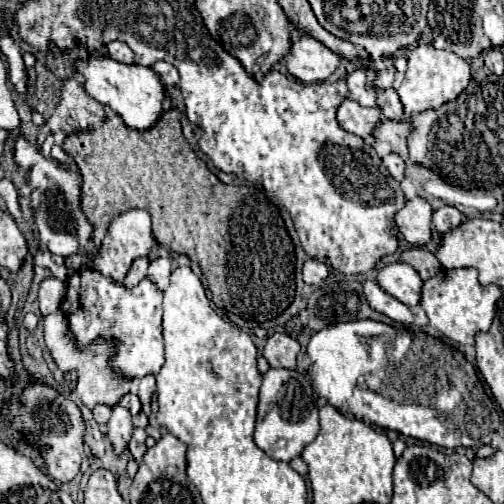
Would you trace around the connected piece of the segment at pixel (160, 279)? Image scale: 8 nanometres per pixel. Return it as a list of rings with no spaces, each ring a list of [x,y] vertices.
[[[168,256],[156,258],[150,262],[148,276],[152,278],[152,282],[156,282],[156,286],[160,286],[160,290],[166,290],[170,284],[170,270],[172,270],[172,258]]]

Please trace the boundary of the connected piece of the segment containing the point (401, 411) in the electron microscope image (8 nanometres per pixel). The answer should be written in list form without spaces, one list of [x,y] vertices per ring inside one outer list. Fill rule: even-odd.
[[[376,320],[334,324],[322,328],[310,338],[308,356],[312,362],[308,374],[312,378],[314,392],[326,398],[328,404],[340,410],[340,414],[346,418],[396,430],[404,436],[412,436],[442,448],[478,448],[482,444],[490,444],[492,434],[500,424],[496,406],[486,394],[474,366],[460,350],[422,330],[412,332],[408,328],[394,328]]]

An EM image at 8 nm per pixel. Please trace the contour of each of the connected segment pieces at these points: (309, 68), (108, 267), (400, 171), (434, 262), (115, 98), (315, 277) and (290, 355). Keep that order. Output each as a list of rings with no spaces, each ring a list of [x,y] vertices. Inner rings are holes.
[[[304,36],[292,44],[292,52],[286,56],[288,72],[304,84],[324,82],[340,66],[342,56],[326,48],[312,36]]]
[[[128,210],[128,212],[120,214],[120,216],[116,216],[110,222],[108,232],[106,232],[106,236],[102,240],[102,246],[100,246],[100,250],[98,250],[96,258],[94,258],[96,260],[94,268],[100,270],[102,274],[124,280],[132,260],[138,258],[140,254],[148,256],[152,244],[154,244],[154,236],[152,236],[152,230],[150,230],[150,214],[146,210]]]
[[[388,154],[384,158],[384,166],[388,168],[388,172],[392,174],[392,178],[396,178],[398,182],[404,180],[404,160],[398,154]]]
[[[408,248],[402,252],[402,260],[410,264],[422,280],[430,280],[442,268],[434,252],[430,252],[428,248]]]
[[[94,54],[88,58],[88,62],[78,60],[76,68],[86,78],[84,88],[88,90],[88,94],[100,104],[110,106],[116,114],[120,114],[128,128],[136,128],[140,132],[150,130],[164,114],[164,102],[168,100],[166,88],[160,74],[156,74],[152,68],[144,68],[138,64],[128,66],[112,58],[100,58]]]
[[[308,258],[304,262],[302,274],[304,274],[304,282],[306,284],[322,284],[328,278],[330,270],[328,270],[328,266],[324,262],[320,262],[316,258]]]
[[[274,332],[268,336],[268,342],[264,346],[264,358],[268,360],[270,368],[296,368],[296,356],[300,352],[300,344],[290,338],[288,334]]]

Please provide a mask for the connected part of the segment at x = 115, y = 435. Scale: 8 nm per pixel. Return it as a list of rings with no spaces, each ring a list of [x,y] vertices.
[[[114,406],[112,418],[108,420],[108,438],[118,456],[128,450],[128,444],[132,440],[132,430],[134,430],[134,426],[132,426],[130,412],[122,406]]]

